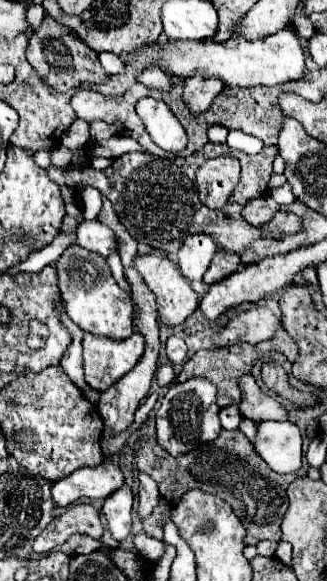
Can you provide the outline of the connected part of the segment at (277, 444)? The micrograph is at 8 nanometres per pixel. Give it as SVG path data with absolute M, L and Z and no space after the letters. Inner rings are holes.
M291 421L259 423L255 449L277 473L295 473L301 467L301 433Z

